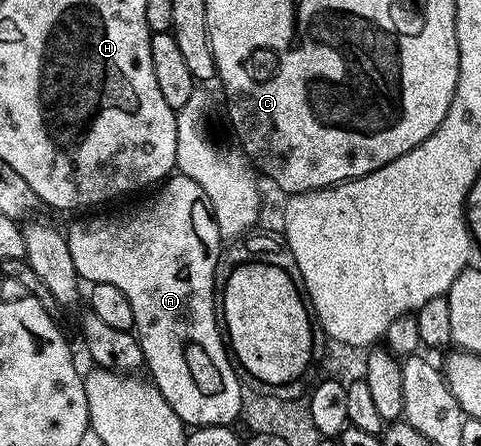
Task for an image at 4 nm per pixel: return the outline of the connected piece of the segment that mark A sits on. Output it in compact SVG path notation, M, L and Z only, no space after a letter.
M177 172L166 178L157 192L158 194L153 198L153 203L146 210L139 211L134 218L123 219L114 230L113 222L109 218L85 218L82 222L75 223L70 230L67 230L71 260L75 260L78 278L89 284L95 282L115 284L115 288L119 288L127 296L128 303L131 304L131 309L134 312L135 337L145 357L145 366L150 374L148 374L148 377L160 394L165 397L167 404L171 404L171 408L175 408L175 412L180 416L182 422L193 428L199 426L228 426L240 419L243 391L241 391L241 382L237 379L238 371L235 369L234 359L227 349L227 342L223 337L222 327L219 325L219 302L213 293L215 264L219 260L223 249L223 239L219 228L216 226L216 220L213 219L213 213L210 210L208 200L205 198L204 190L195 180L191 180Z

